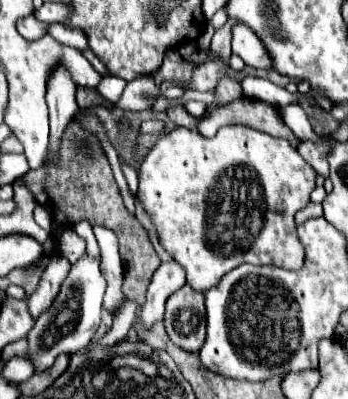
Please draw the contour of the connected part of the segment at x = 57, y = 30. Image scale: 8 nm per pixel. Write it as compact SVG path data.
M51 24L49 28L49 36L53 36L57 42L65 44L65 46L71 46L75 50L87 50L89 44L85 40L85 32L81 32L81 28L69 28L65 24Z

